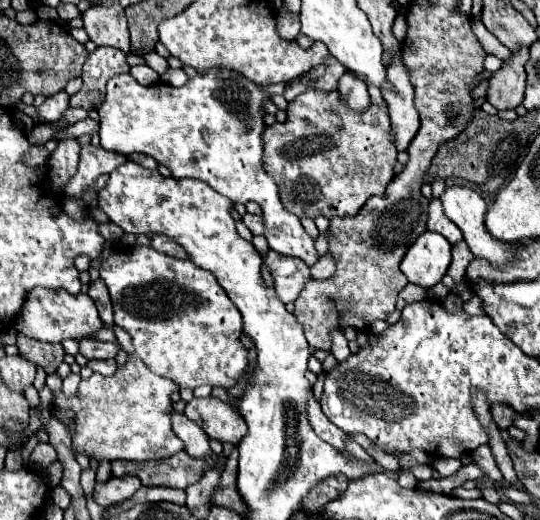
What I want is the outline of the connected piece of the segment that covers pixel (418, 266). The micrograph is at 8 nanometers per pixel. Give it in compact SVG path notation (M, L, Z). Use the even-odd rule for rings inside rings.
M424 231L406 251L400 271L410 283L428 289L436 285L448 271L450 249L452 245L446 241L446 237L434 231Z

